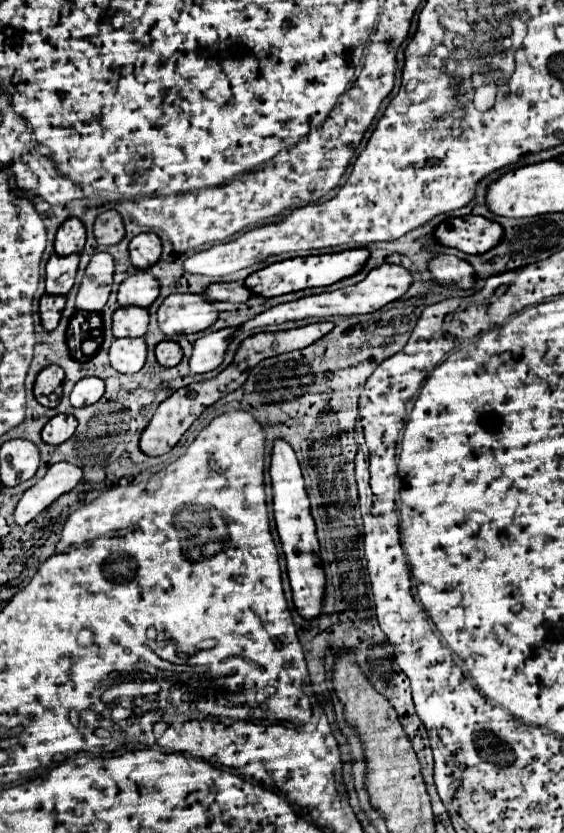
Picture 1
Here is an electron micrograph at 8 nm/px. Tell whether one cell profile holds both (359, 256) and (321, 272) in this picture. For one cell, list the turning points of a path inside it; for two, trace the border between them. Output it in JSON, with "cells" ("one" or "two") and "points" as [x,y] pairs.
{"cells":"one","points":[[346,265]]}

